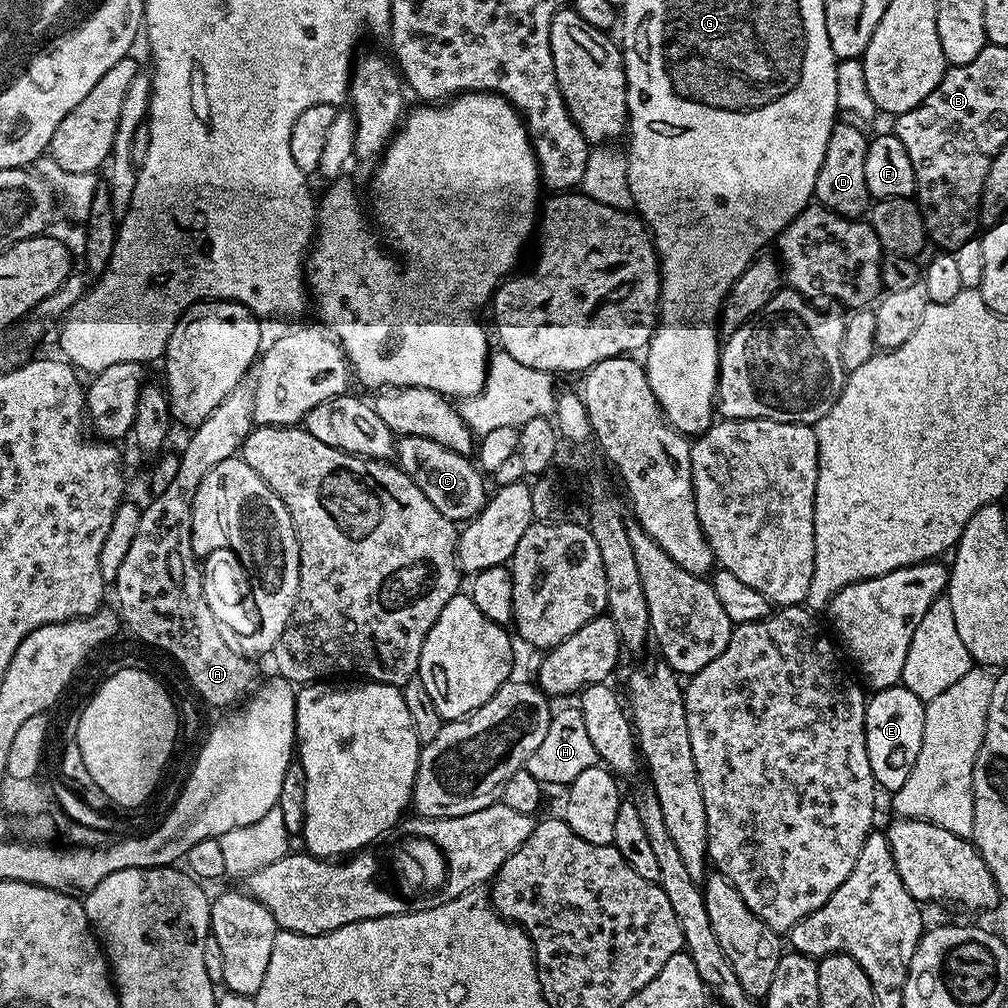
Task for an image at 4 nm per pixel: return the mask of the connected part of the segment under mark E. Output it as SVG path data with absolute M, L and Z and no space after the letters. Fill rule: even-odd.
M925 562L911 564L910 567L900 567L890 574L876 576L874 579L860 580L848 584L832 596L826 609L833 626L840 632L840 636L848 650L849 656L856 664L857 673L865 687L881 690L867 697L866 700L866 754L870 754L870 770L874 774L877 785L884 788L888 794L895 794L910 778L910 770L914 770L914 762L918 762L918 750L922 750L922 734L924 733L925 701L920 700L910 690L903 686L896 686L901 678L902 667L905 666L906 653L913 640L914 630L918 622L926 614L926 610L939 599L948 586L949 569L940 562Z

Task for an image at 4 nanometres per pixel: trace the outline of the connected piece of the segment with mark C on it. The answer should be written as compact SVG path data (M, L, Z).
M399 437L394 460L398 467L412 479L414 486L418 486L418 490L422 490L422 494L426 494L426 498L434 502L438 514L442 514L448 520L470 521L488 503L490 488L484 485L485 477L481 469L469 457L454 454L454 450L446 450L446 446L438 446L438 442L430 442L430 438Z

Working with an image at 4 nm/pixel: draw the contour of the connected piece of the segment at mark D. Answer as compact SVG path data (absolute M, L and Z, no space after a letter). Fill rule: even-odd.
M837 122L830 130L830 138L826 142L826 154L822 158L822 166L818 170L818 178L814 182L814 200L821 208L828 208L834 214L838 214L847 220L858 220L869 215L874 203L870 190L866 190L866 150L868 149L869 137L859 123L843 124Z

